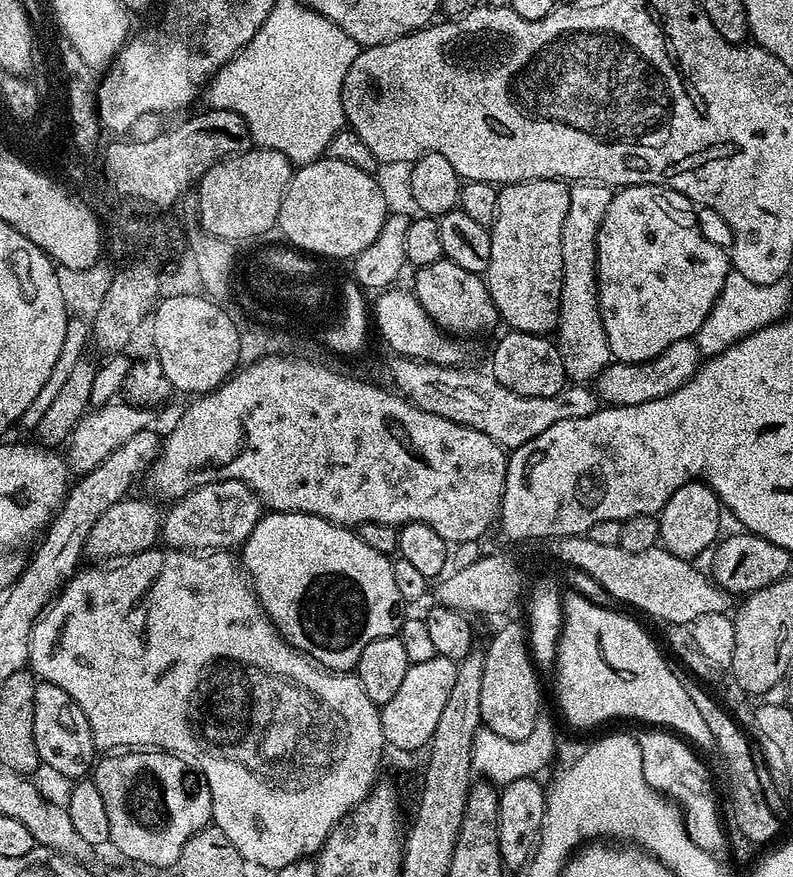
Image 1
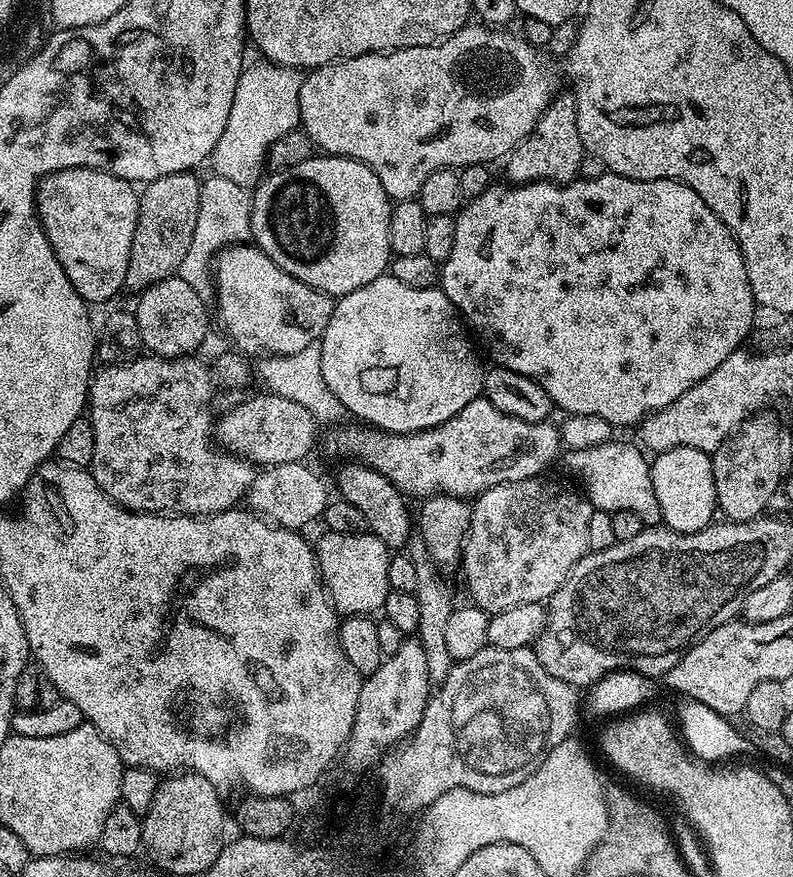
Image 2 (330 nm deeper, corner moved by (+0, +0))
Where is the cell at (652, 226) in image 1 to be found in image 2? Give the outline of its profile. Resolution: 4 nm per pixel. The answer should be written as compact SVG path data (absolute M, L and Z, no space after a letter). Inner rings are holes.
M609 174L602 178L594 178L593 180L575 179L566 184L557 184L555 182L533 182L531 184L517 184L509 186L507 183L493 183L482 195L474 197L467 201L461 207L456 216L456 229L454 230L454 250L450 250L450 258L442 265L440 269L439 287L446 294L446 298L450 298L450 302L455 306L457 312L470 325L471 331L480 335L482 343L488 347L488 352L493 356L495 363L506 370L514 370L518 374L526 374L530 378L534 378L546 390L546 394L550 394L553 405L557 409L565 408L565 413L574 416L597 416L602 418L606 423L619 426L619 424L639 425L640 421L646 416L670 406L678 398L682 398L682 394L686 394L686 390L690 390L698 382L702 382L706 378L706 374L710 374L714 370L718 370L718 366L722 366L722 362L726 362L726 358L731 352L737 351L741 347L740 344L748 336L748 331L752 328L752 319L758 313L758 305L756 299L752 296L752 287L750 286L750 278L746 274L746 266L744 265L744 256L740 252L740 244L732 237L731 230L725 226L719 218L710 210L710 206L706 206L706 202L702 202L702 198L698 198L698 194L690 186L681 184L679 180L631 180L625 176L617 176Z

